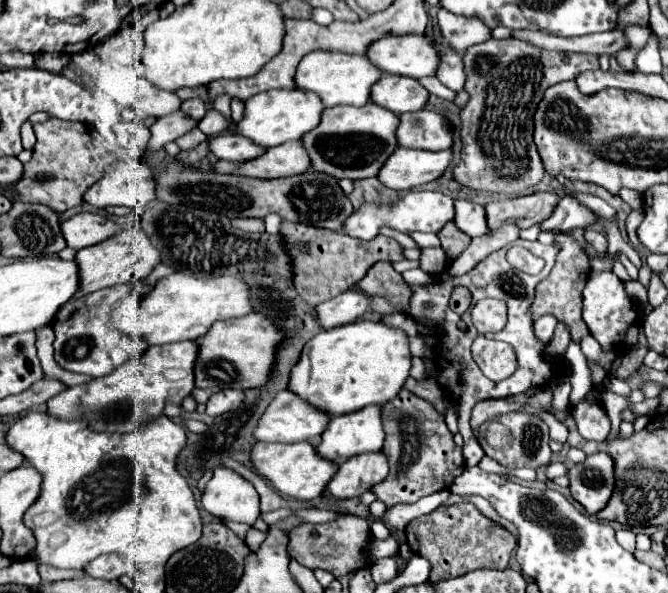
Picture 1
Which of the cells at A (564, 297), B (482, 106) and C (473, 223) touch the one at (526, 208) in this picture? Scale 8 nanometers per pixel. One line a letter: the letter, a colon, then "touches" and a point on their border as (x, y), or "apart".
A: apart
B: touches (516, 195)
C: touches (485, 218)

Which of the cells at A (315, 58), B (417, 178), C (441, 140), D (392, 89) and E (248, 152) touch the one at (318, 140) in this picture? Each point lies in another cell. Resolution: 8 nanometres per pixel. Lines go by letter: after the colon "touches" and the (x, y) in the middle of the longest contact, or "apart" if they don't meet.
A: touches (347, 105)
B: touches (386, 161)
C: touches (394, 131)
D: touches (383, 107)
E: apart

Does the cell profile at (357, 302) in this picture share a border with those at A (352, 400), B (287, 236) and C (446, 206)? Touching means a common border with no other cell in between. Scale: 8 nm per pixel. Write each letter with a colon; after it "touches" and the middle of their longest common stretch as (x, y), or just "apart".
A: touches (344, 324)
B: touches (334, 297)
C: apart

